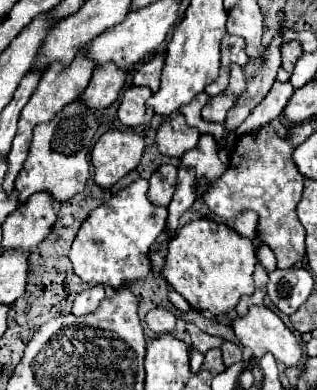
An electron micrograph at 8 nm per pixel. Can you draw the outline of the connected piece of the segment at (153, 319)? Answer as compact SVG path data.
M153 309L147 313L145 321L147 321L147 327L155 333L171 333L175 329L177 317L167 309Z

